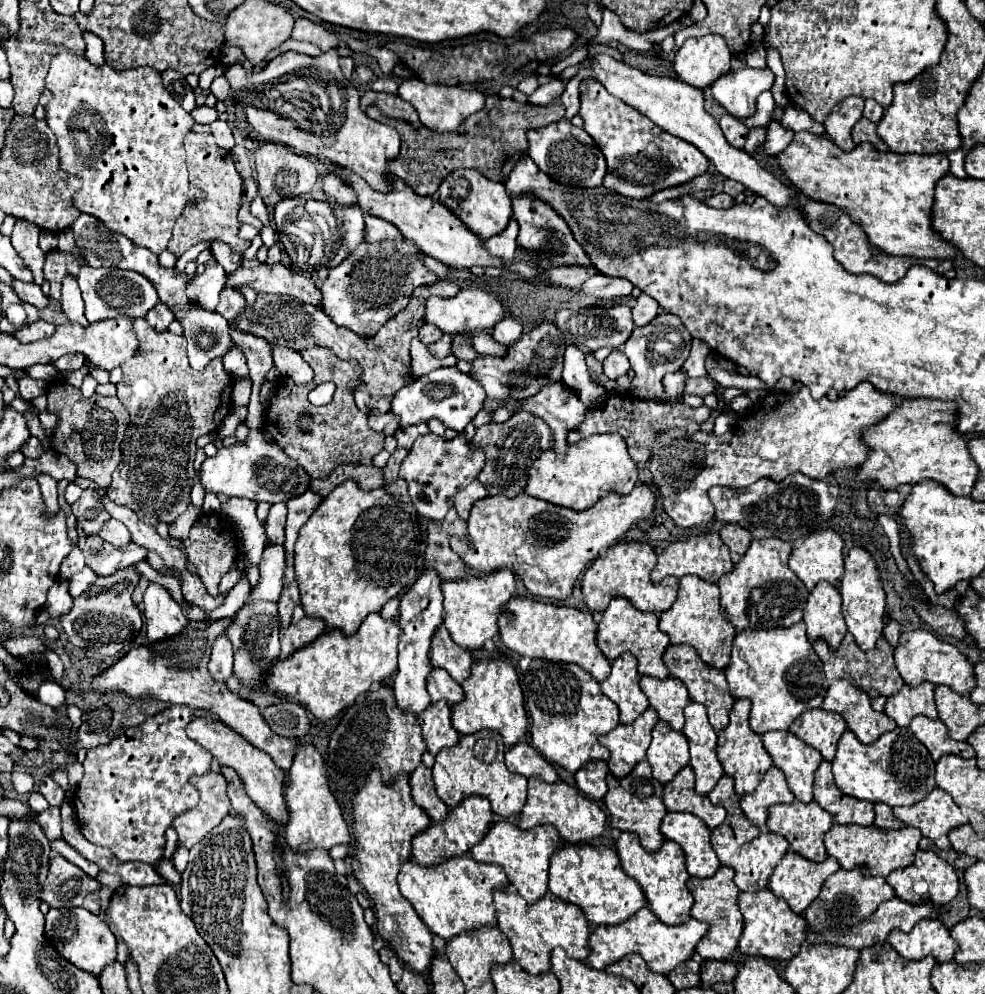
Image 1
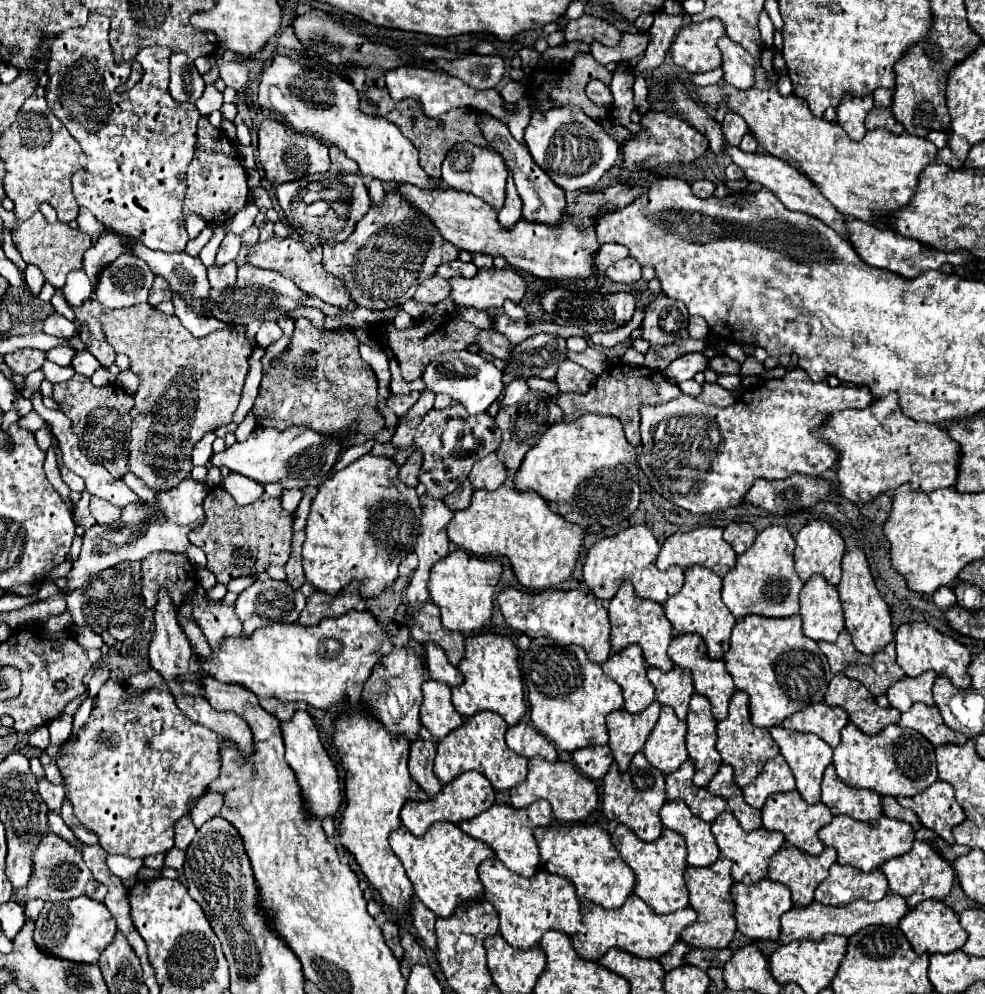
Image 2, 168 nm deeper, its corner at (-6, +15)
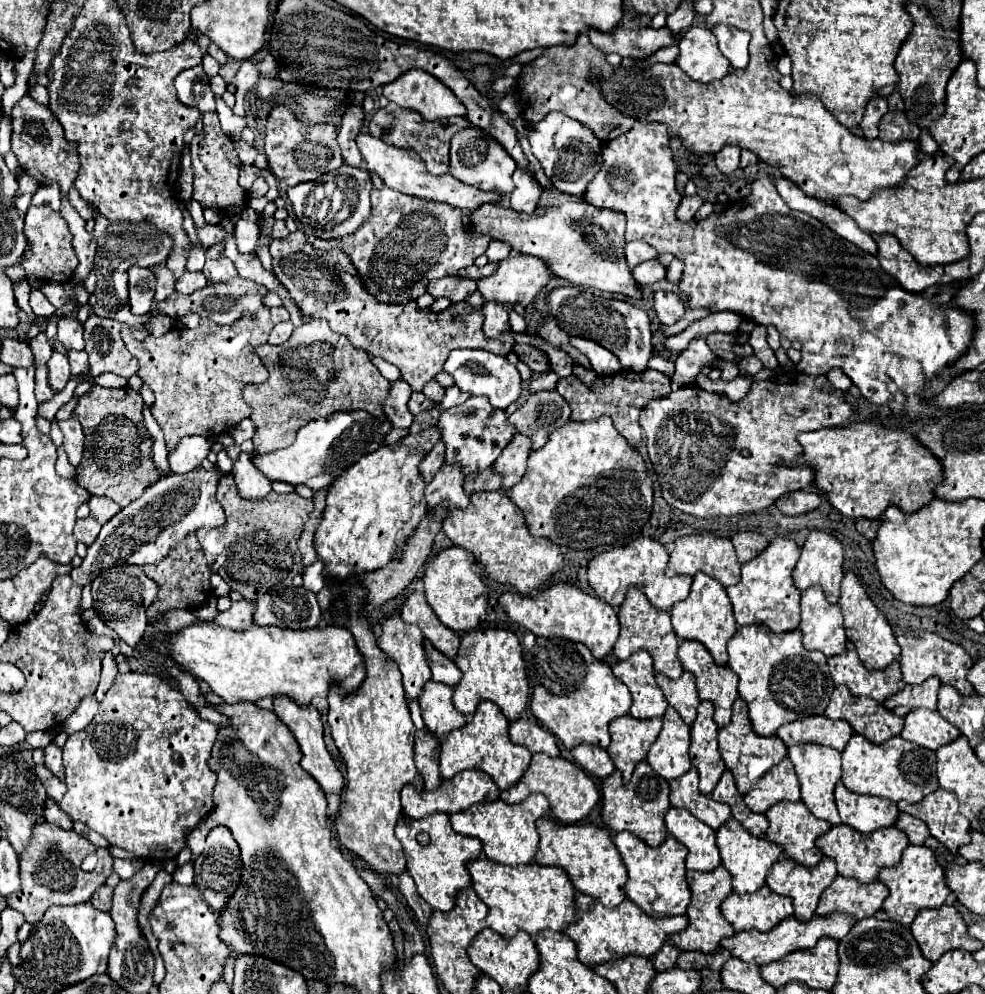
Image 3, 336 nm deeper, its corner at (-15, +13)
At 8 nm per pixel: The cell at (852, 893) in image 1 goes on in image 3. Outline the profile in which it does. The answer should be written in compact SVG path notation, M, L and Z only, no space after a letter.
M838 875L830 887L824 889L816 915L826 915L832 911L854 913L858 919L872 917L882 909L884 899L888 897L888 887L880 881L860 883L852 877Z

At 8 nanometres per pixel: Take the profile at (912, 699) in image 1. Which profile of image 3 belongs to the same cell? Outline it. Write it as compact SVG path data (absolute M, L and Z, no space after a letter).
M930 677L920 685L906 685L902 691L892 695L884 707L894 709L898 705L908 705L908 707L924 707L924 709L936 709L938 703L938 689L940 689L940 679Z

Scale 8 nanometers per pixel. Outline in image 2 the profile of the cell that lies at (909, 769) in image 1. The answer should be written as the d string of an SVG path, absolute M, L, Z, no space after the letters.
M853 723L845 725L841 731L841 743L833 751L833 765L839 775L839 779L857 789L871 789L879 795L889 795L889 797L913 797L921 791L925 791L929 785L937 781L937 765L935 765L935 749L933 745L917 731L905 729L899 725L889 725L877 735L865 735L861 733Z

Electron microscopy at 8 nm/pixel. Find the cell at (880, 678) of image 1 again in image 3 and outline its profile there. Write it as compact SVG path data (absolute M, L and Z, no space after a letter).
M850 641L844 653L828 657L828 667L836 685L846 685L854 695L868 695L878 703L884 703L906 685L898 661L892 661L884 671L868 671L862 667L856 647Z

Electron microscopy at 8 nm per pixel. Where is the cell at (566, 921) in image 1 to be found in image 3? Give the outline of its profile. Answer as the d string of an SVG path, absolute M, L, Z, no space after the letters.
M488 857L468 863L476 895L488 905L488 925L502 937L514 937L518 931L536 935L540 931L566 931L576 921L576 889L560 867L544 867L530 863L524 867L508 867Z

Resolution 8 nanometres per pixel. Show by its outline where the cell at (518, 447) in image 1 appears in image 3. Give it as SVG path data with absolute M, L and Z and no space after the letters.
M538 391L510 417L516 433L532 441L532 451L548 441L548 435L570 421L570 407L558 391Z

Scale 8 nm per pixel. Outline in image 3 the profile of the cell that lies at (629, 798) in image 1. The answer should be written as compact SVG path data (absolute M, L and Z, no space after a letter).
M646 761L636 765L632 781L628 785L622 783L620 771L614 771L602 781L602 821L616 833L630 831L646 845L658 847L668 835L664 823L664 813L670 809L668 793L668 781L664 781L652 767L648 767Z

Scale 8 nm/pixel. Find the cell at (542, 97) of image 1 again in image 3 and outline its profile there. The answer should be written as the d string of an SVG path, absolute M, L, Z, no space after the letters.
M682 3L672 15L668 15L666 27L670 27L672 35L680 35L682 31L686 31L692 25L692 19L694 19L692 3Z

